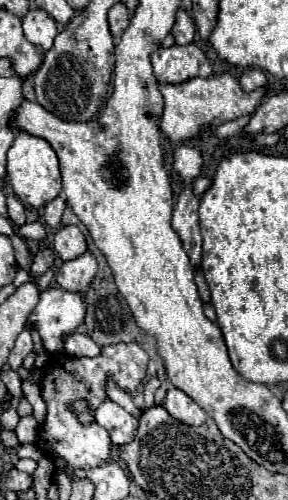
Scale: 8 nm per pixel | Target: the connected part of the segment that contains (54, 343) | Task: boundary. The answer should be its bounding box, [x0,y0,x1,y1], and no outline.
[27,288,85,354]

